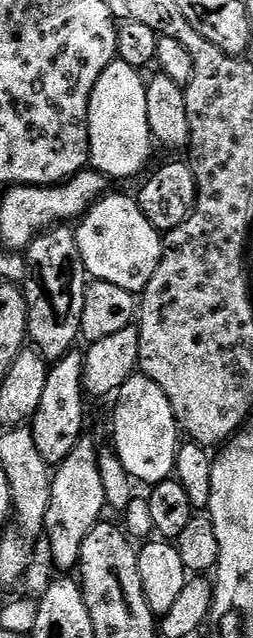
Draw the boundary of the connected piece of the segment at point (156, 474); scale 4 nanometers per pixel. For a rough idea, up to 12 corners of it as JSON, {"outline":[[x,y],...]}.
{"outline":[[135,374],[112,414],[112,448],[137,483],[174,474],[180,427]]}

